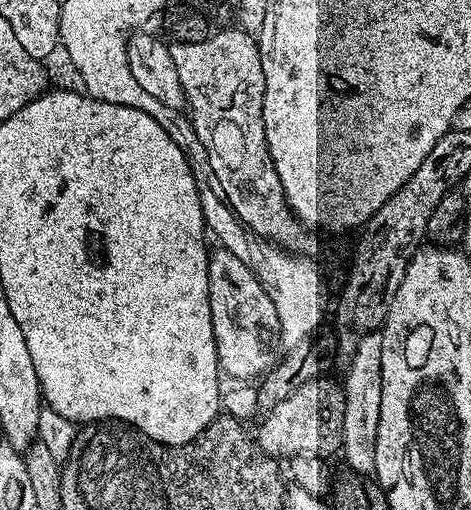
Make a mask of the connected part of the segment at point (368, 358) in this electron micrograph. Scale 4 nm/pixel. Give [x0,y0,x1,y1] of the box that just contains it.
[341,331,382,474]

